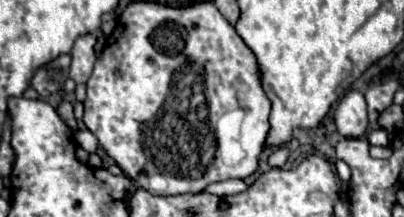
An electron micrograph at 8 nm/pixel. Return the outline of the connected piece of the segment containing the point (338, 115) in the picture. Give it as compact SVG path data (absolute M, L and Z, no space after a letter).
M350 90L338 102L334 110L334 122L342 136L358 138L368 132L368 114L366 114L366 100L362 92Z

